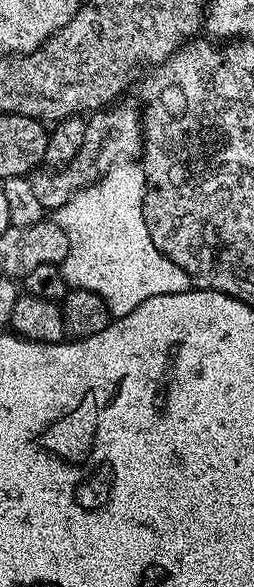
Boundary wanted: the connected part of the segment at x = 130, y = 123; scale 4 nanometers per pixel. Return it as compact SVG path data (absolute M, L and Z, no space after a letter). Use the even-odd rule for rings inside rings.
M117 105L115 108L105 108L99 112L93 113L91 117L87 119L88 127L86 128L86 136L84 137L84 143L82 144L82 148L78 152L78 156L74 156L74 160L72 161L72 163L70 163L70 165L57 169L55 172L49 172L47 169L40 168L37 169L35 173L31 175L30 188L34 188L34 196L37 198L37 200L40 201L40 203L42 204L42 208L44 209L45 212L55 212L59 210L60 206L70 201L72 199L72 196L78 193L78 191L86 189L88 186L91 186L93 182L100 181L100 179L103 178L104 175L107 174L108 171L111 170L113 166L123 163L125 160L132 160L128 158L139 159L141 157L144 148L144 127L142 125L141 111L137 109L137 107L135 110L135 108L132 106L120 106L120 107L119 106L120 105Z

